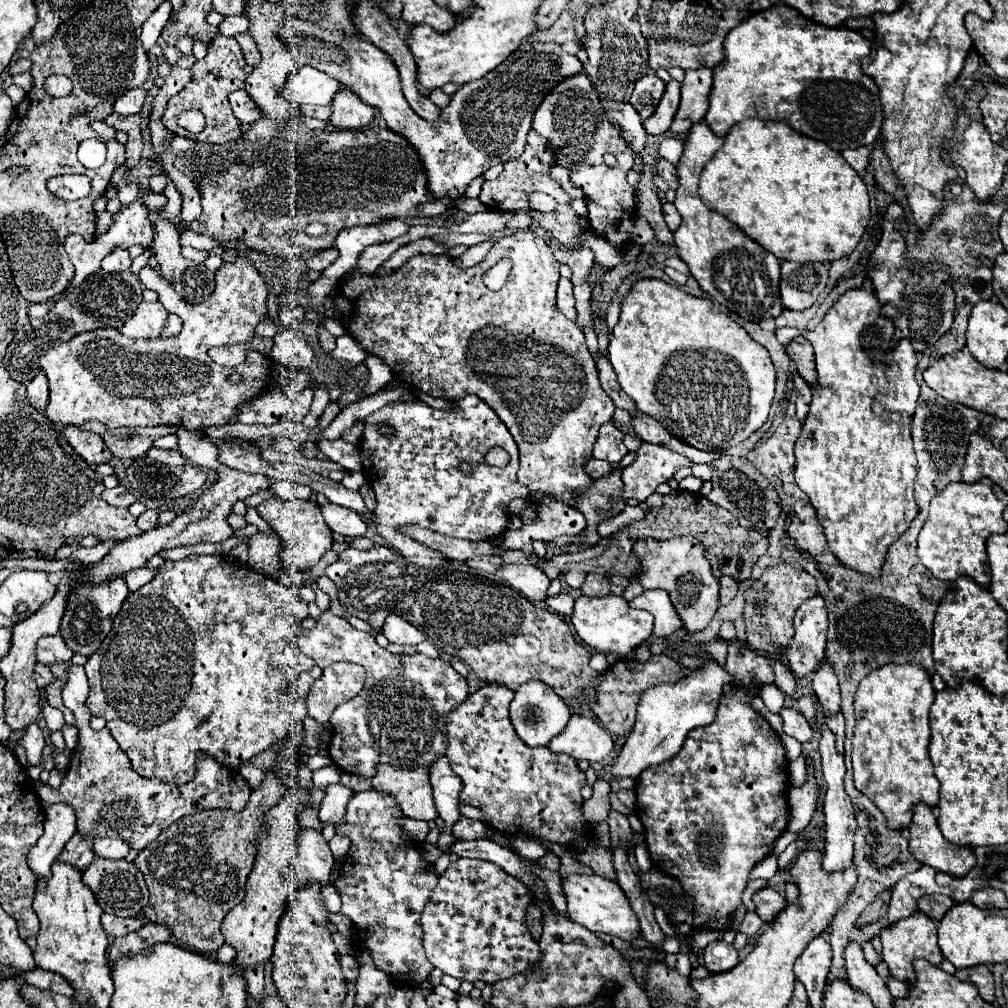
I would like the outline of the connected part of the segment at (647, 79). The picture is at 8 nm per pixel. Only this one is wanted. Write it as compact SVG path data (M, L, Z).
M644 75L640 81L636 81L630 103L640 113L642 119L648 119L654 113L656 105L660 103L660 97L664 93L664 87L666 87L666 83L662 79L658 79L656 75Z

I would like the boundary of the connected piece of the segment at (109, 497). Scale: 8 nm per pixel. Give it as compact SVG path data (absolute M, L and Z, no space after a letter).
M122 485L104 491L104 493L102 493L102 499L104 499L108 505L114 505L114 507L130 507L130 505L136 501L136 497L130 495Z

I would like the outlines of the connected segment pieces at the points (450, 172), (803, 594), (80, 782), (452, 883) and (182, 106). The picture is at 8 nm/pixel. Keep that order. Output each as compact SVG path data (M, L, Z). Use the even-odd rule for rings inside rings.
M286 17L280 27L280 39L294 53L298 65L322 69L330 77L340 79L344 87L352 87L356 95L360 95L368 105L382 113L388 129L404 135L416 147L428 173L432 197L452 197L448 211L454 209L454 201L464 195L464 189L472 179L498 163L520 157L532 125L532 115L536 105L540 105L544 99L544 93L548 93L552 85L564 77L582 73L582 63L578 57L568 55L558 43L524 41L524 45L492 73L462 85L452 95L448 107L440 111L440 117L430 123L418 117L404 99L394 61L366 37L346 35L342 31L336 33L336 29L330 31L308 19Z
M778 563L764 569L762 577L752 583L744 593L744 623L746 623L746 641L752 649L764 651L770 655L782 653L794 633L794 613L802 601L816 593L816 579L806 573L796 563Z
M82 665L68 667L68 681L62 689L64 705L76 715L76 727L80 731L76 751L70 759L66 777L58 789L50 785L42 785L38 789L38 797L42 805L52 803L70 803L76 811L78 831L88 833L88 837L124 837L130 841L132 849L144 849L152 843L164 829L168 829L174 821L184 815L192 815L200 809L214 807L230 807L244 809L252 789L244 781L238 769L228 769L220 765L208 753L198 753L196 759L196 777L192 783L182 787L166 787L162 781L140 777L126 757L126 753L118 747L116 739L108 729L94 731L86 725L86 699L88 699L88 677Z
M458 857L450 867L440 875L436 889L430 895L422 911L422 929L424 929L424 949L430 963L442 969L446 975L476 981L482 979L484 983L496 983L500 979L508 979L516 973L530 969L538 957L540 947L532 939L530 931L526 929L526 907L530 905L528 889L516 877L504 873L498 865L480 859L466 859Z
M216 35L216 41L208 49L208 55L202 61L196 61L194 63L192 73L194 73L192 81L178 95L174 95L168 101L168 107L164 111L164 125L170 131L174 131L176 135L182 135L182 137L188 137L188 139L194 139L194 141L204 141L204 143L230 143L230 141L236 141L238 137L242 137L240 121L232 113L228 95L232 91L244 87L244 81L252 73L252 67L244 61L244 55L240 51L238 41L232 39L232 37ZM190 109L198 109L198 111L204 113L206 127L204 127L202 133L190 133L190 131L182 129L176 123L178 115L182 115L184 111L190 111Z

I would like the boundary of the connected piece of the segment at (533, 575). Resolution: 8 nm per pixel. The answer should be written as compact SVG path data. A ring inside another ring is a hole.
M502 565L495 577L528 597L528 601L544 601L550 587L546 573L534 565Z

